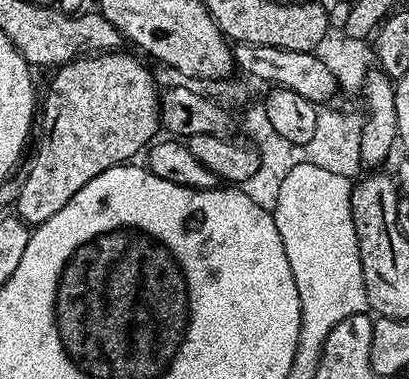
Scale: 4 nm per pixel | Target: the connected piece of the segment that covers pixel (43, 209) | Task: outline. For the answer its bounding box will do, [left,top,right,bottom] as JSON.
[16,50,160,226]

